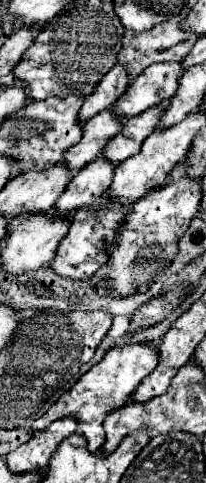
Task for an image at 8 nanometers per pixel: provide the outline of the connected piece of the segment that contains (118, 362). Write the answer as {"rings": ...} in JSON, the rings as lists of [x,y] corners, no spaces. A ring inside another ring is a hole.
{"rings":[[[125,345],[125,347],[113,347],[107,351],[103,361],[93,365],[65,395],[59,397],[53,407],[31,425],[33,433],[43,431],[49,423],[63,419],[63,417],[75,417],[79,423],[79,435],[87,439],[87,449],[91,453],[97,453],[105,441],[105,431],[103,431],[103,419],[123,407],[131,393],[139,387],[139,383],[157,367],[159,363],[159,353],[155,347],[149,345]]]}

